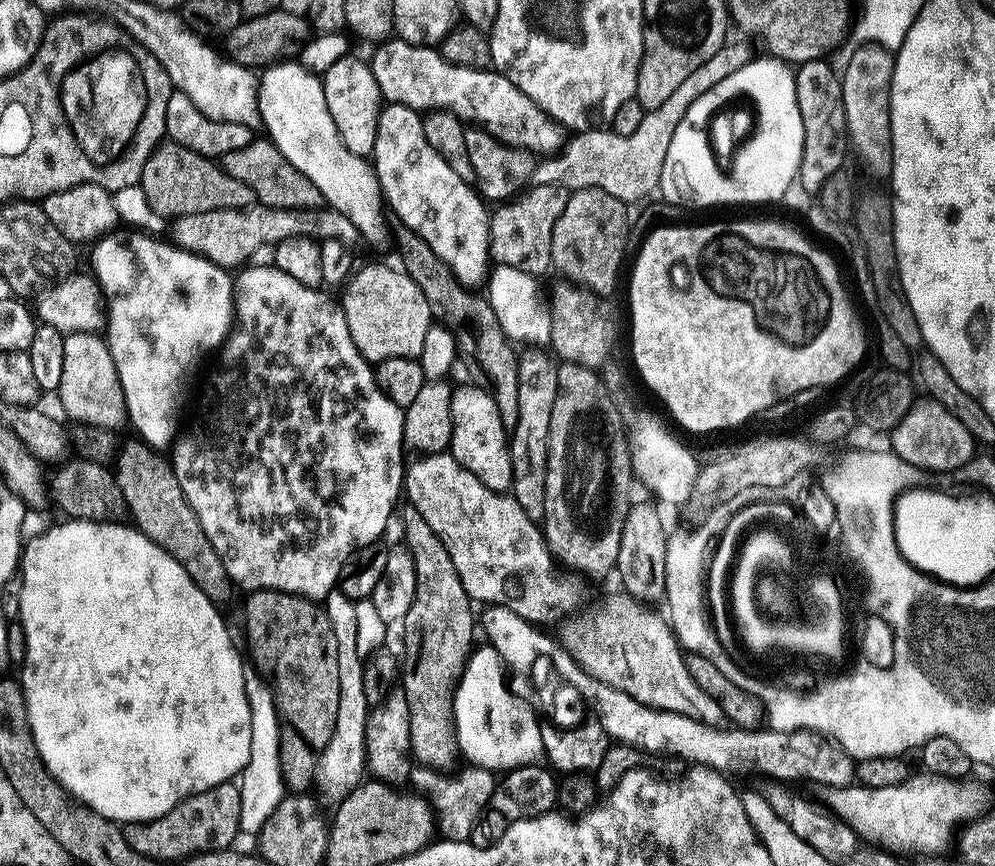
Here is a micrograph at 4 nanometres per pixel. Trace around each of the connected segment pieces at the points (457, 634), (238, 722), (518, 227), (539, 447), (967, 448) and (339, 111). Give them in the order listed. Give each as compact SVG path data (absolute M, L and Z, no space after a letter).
M408 512L408 526L402 530L404 544L407 551L416 548L416 555L410 558L412 571L420 568L420 596L413 594L412 605L409 610L412 616L406 614L403 623L408 625L408 640L428 640L428 644L408 644L404 648L424 648L420 656L411 656L409 660L404 660L403 664L408 667L408 690L404 693L408 703L408 717L410 718L410 749L411 755L417 763L442 768L442 765L449 762L450 758L460 752L460 743L456 740L456 734L452 727L451 719L451 699L453 695L453 684L458 680L462 669L469 657L472 640L472 607L473 601L466 594L462 582L458 578L458 570L454 570L454 562L450 562L450 554L446 546L426 526L426 518L422 514Z
M69 519L64 523L68 524L46 529L41 536L34 537L29 544L27 541L22 548L23 584L19 622L26 630L28 649L22 665L24 673L18 676L18 680L28 708L28 724L48 772L81 804L94 809L107 820L153 820L195 792L205 792L219 784L229 783L239 777L248 765L252 741L252 706L250 692L244 689L244 664L220 617L221 609L212 604L202 590L198 590L184 567L150 537L135 527L123 528L125 525L120 522L103 524L94 520Z
M532 184L515 198L503 203L502 208L490 218L488 250L491 259L497 265L505 264L530 276L543 277L543 272L552 268L551 235L559 216L566 209L569 195L569 189L560 184Z
M528 350L516 361L518 366L518 424L510 432L512 454L512 486L510 495L520 500L546 502L546 474L548 473L548 435L550 414L558 394L558 364L547 351Z
M920 398L913 403L912 409L904 415L902 422L898 422L898 426L892 429L890 439L893 448L891 451L905 465L929 468L932 472L952 474L974 456L974 441L966 426L962 426L962 422L958 422L958 418L954 418L954 414L946 410L946 406L931 398Z
M355 54L343 56L328 72L323 73L324 97L330 118L350 151L365 158L372 156L376 145L376 127L380 121L382 97L380 87L374 78L371 67L364 64Z

